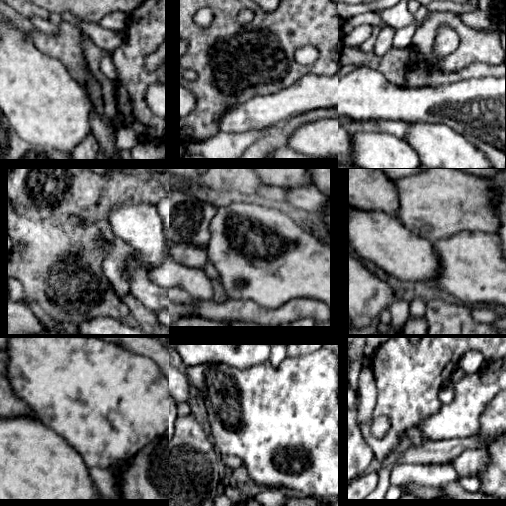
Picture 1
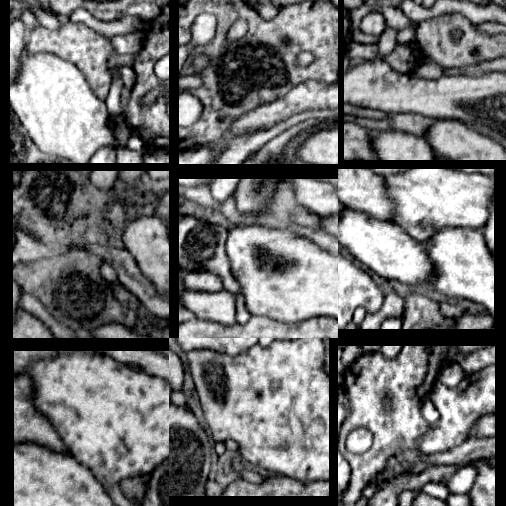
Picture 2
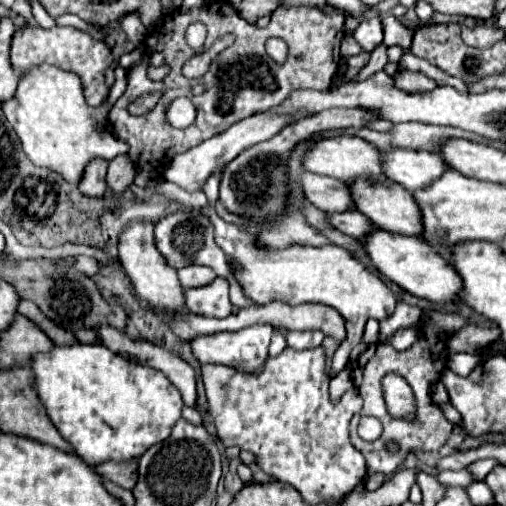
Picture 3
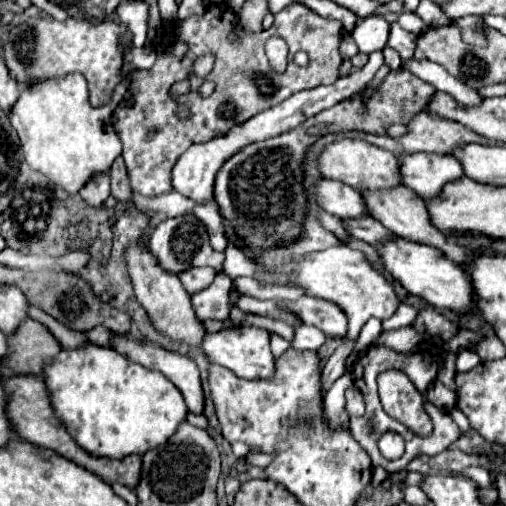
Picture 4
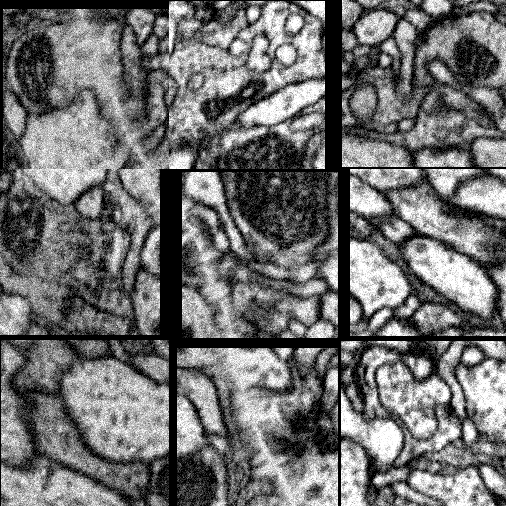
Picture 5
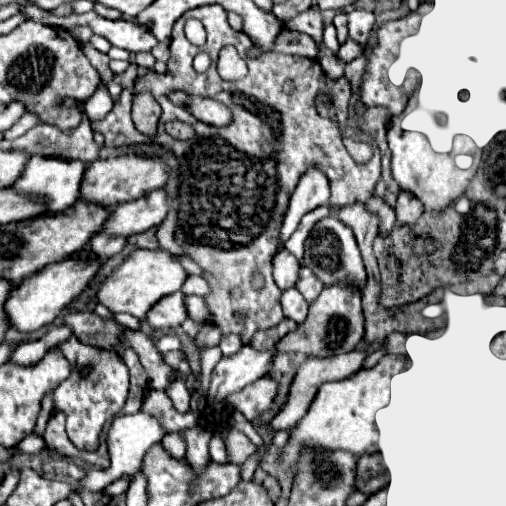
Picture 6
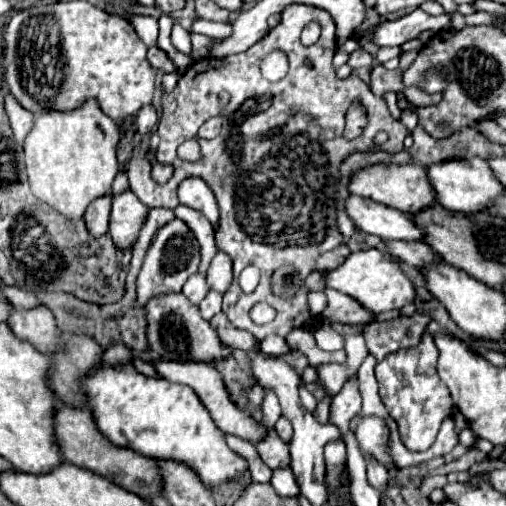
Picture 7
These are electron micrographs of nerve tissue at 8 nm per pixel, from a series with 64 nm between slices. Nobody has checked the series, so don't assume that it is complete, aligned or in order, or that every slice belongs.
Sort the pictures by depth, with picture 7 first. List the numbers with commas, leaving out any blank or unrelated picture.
7, 6, 5, 4, 3, 2, 1

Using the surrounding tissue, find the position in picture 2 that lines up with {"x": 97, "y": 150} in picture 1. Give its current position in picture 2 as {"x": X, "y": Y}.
{"x": 111, "y": 155}

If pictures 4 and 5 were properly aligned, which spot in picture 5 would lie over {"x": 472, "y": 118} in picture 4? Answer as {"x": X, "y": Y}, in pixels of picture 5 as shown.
{"x": 473, "y": 109}

